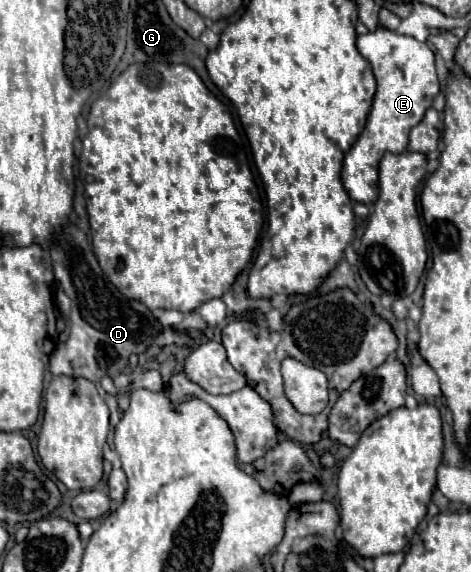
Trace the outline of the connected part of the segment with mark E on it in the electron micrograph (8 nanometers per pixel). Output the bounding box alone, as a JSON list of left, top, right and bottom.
[341,28,439,204]

